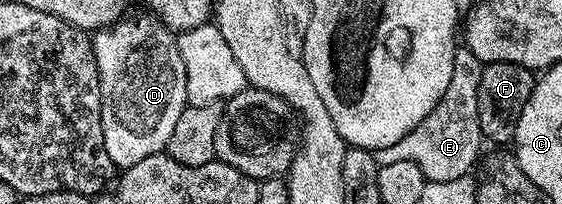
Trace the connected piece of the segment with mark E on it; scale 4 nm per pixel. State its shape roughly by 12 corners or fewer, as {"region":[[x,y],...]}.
{"region":[[465,45],[436,109],[379,167],[412,161],[432,182],[471,174],[484,146],[483,66]]}

